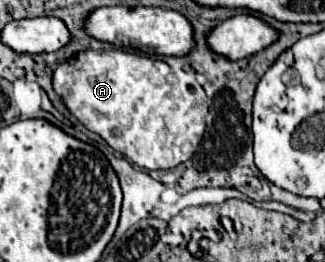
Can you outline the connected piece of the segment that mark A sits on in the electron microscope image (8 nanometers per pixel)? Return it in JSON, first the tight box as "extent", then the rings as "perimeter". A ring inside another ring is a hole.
{"extent":[51,50,209,170],"perimeter":[[[85,50],[77,52],[69,60],[57,64],[51,76],[55,94],[65,102],[69,112],[91,132],[99,134],[113,150],[121,152],[129,162],[145,170],[171,170],[187,162],[197,150],[203,132],[209,106],[205,102],[205,90],[197,82],[195,74],[173,70],[163,60],[153,60],[149,54],[125,50]]]}

